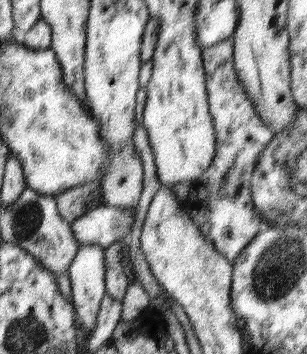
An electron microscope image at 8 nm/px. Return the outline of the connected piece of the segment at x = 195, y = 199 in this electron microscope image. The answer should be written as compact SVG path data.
M230 38L205 48L201 59L203 59L203 68L207 74L205 84L207 85L209 113L213 129L215 129L216 152L212 164L201 174L201 177L191 181L189 196L186 201L182 202L182 205L186 207L193 223L199 227L201 233L213 242L215 249L233 262L241 250L245 249L245 246L261 231L259 229L263 225L254 210L250 181L261 150L266 148L275 134L271 128L263 126L251 98L245 94L241 82L237 80L237 72L233 70L233 46Z

